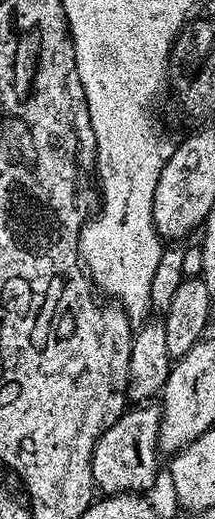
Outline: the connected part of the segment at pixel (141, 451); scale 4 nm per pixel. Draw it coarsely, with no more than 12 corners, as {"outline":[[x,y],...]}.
{"outline":[[135,405],[95,443],[91,478],[104,496],[147,493],[155,405]]}

